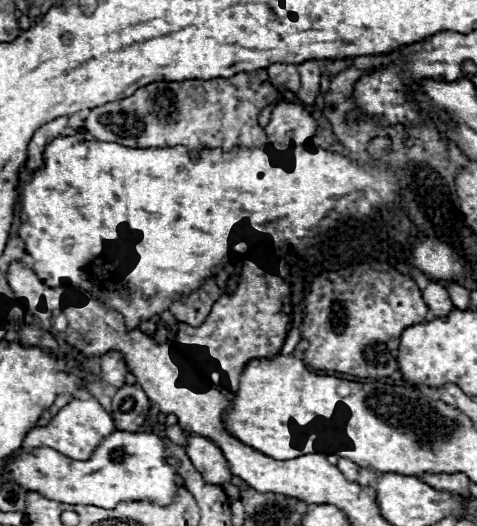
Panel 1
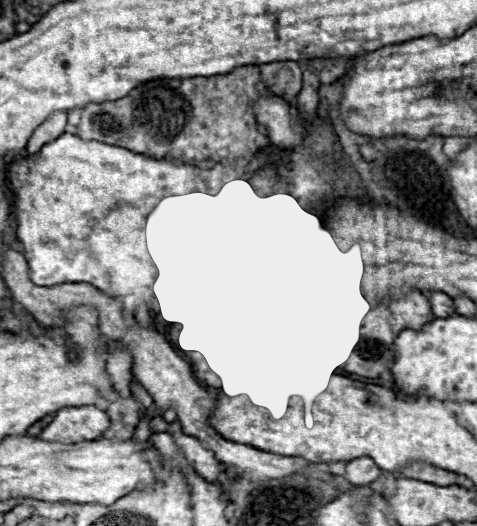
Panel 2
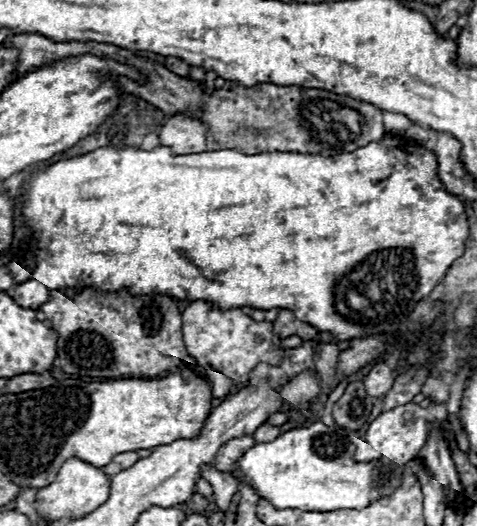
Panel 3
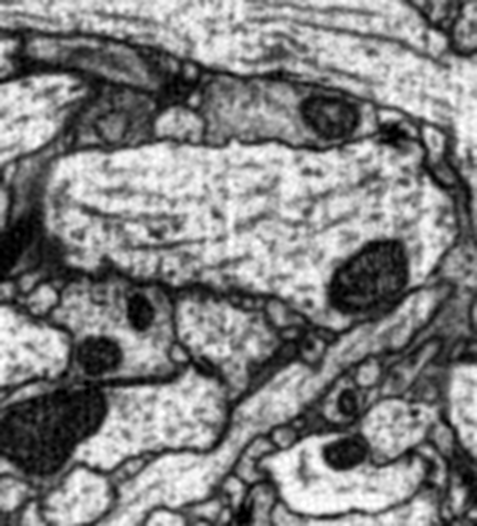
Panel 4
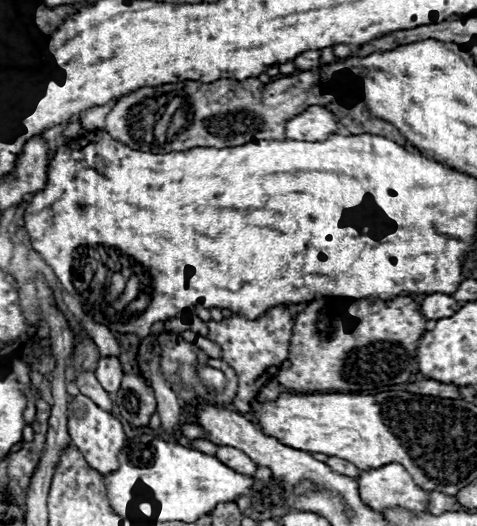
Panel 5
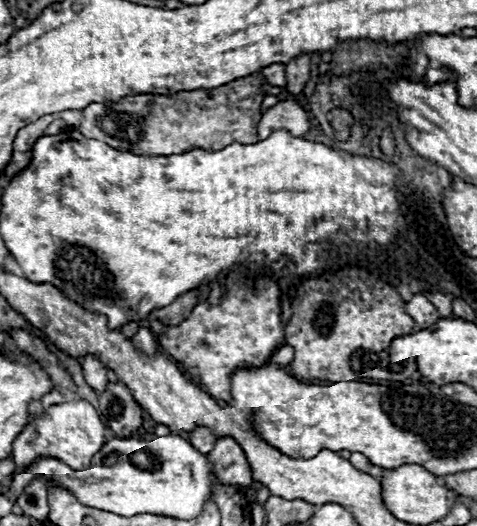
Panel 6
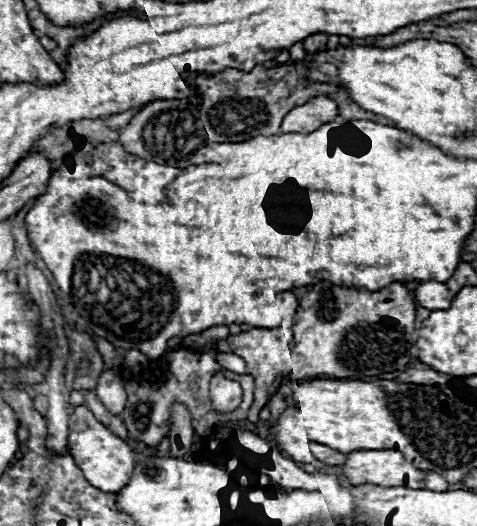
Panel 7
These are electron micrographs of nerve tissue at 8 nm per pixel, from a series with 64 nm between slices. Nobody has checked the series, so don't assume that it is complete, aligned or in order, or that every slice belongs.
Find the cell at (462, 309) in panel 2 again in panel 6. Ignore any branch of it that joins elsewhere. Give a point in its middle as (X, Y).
(441, 301)

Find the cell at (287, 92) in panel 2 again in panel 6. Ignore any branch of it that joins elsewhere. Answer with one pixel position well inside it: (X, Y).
(275, 74)

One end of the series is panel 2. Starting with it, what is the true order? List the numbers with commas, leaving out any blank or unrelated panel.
2, 1, 6, 4, 3, 5, 7

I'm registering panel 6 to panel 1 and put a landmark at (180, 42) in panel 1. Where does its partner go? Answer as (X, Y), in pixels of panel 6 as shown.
(161, 54)

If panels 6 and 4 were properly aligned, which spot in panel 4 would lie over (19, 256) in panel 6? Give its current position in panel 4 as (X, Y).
(436, 260)

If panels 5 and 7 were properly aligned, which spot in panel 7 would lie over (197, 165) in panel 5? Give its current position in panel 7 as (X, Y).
(211, 179)

